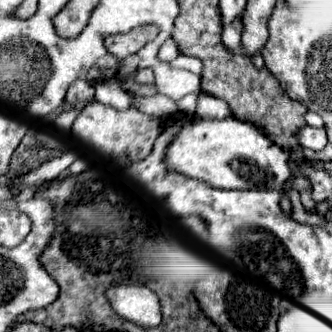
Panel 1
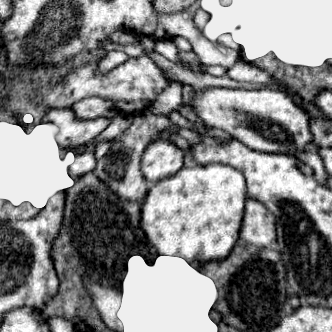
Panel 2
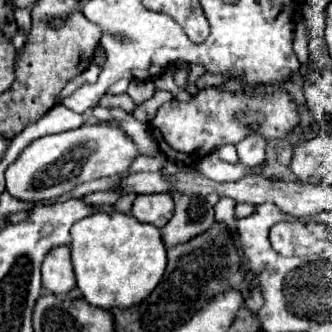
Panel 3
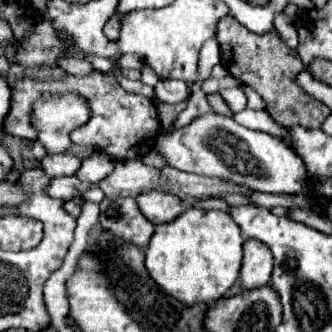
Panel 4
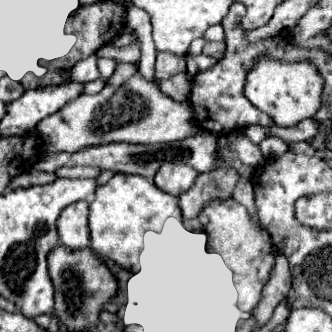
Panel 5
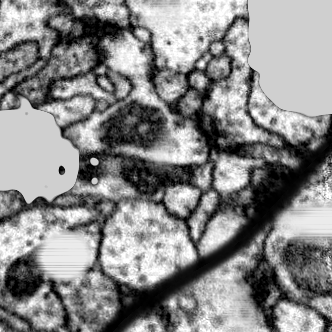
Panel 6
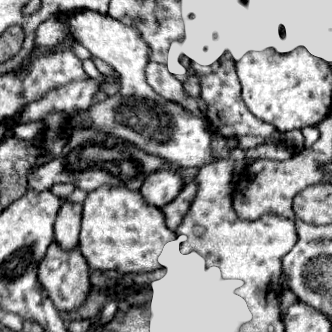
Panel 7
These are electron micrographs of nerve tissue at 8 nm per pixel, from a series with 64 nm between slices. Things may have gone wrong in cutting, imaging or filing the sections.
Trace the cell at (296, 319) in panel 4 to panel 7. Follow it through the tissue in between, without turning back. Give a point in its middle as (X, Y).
(3, 256)

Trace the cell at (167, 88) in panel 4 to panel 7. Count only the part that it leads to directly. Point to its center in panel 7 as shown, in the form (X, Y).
(160, 79)

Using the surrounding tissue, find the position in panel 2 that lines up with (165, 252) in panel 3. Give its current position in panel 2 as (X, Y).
(143, 211)

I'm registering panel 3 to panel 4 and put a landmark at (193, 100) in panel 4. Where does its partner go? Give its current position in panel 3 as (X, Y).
(118, 104)

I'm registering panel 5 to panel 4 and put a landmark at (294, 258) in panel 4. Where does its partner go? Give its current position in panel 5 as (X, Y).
(38, 219)

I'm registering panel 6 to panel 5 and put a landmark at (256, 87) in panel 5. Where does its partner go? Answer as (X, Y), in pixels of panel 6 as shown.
(261, 104)

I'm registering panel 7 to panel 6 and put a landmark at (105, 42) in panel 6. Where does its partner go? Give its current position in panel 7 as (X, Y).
(91, 27)

